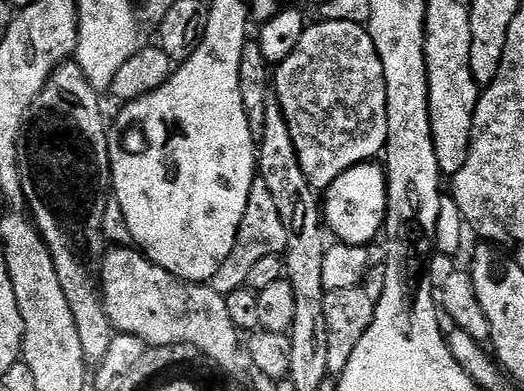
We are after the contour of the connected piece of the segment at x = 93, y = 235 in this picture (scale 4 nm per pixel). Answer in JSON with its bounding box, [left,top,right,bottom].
[19,63,115,366]

